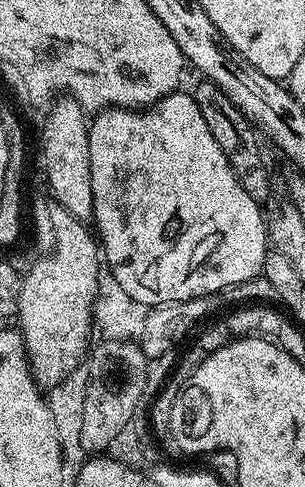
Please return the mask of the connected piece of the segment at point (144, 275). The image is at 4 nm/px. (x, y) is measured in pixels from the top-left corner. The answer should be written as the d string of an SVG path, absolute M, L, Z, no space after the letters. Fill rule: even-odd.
M177 91L161 97L155 105L143 110L117 109L109 107L93 116L88 126L90 135L90 171L92 172L92 190L94 191L94 207L91 220L98 234L98 244L102 250L106 269L118 281L126 294L143 307L167 305L170 301L189 301L195 297L211 297L232 285L246 283L250 279L261 276L264 271L264 260L270 251L265 214L260 214L261 206L242 187L238 175L230 167L226 155L222 155L222 147L214 143L214 135L210 135L210 127L206 127L206 119L202 119L202 111L198 111L198 103L191 92Z

